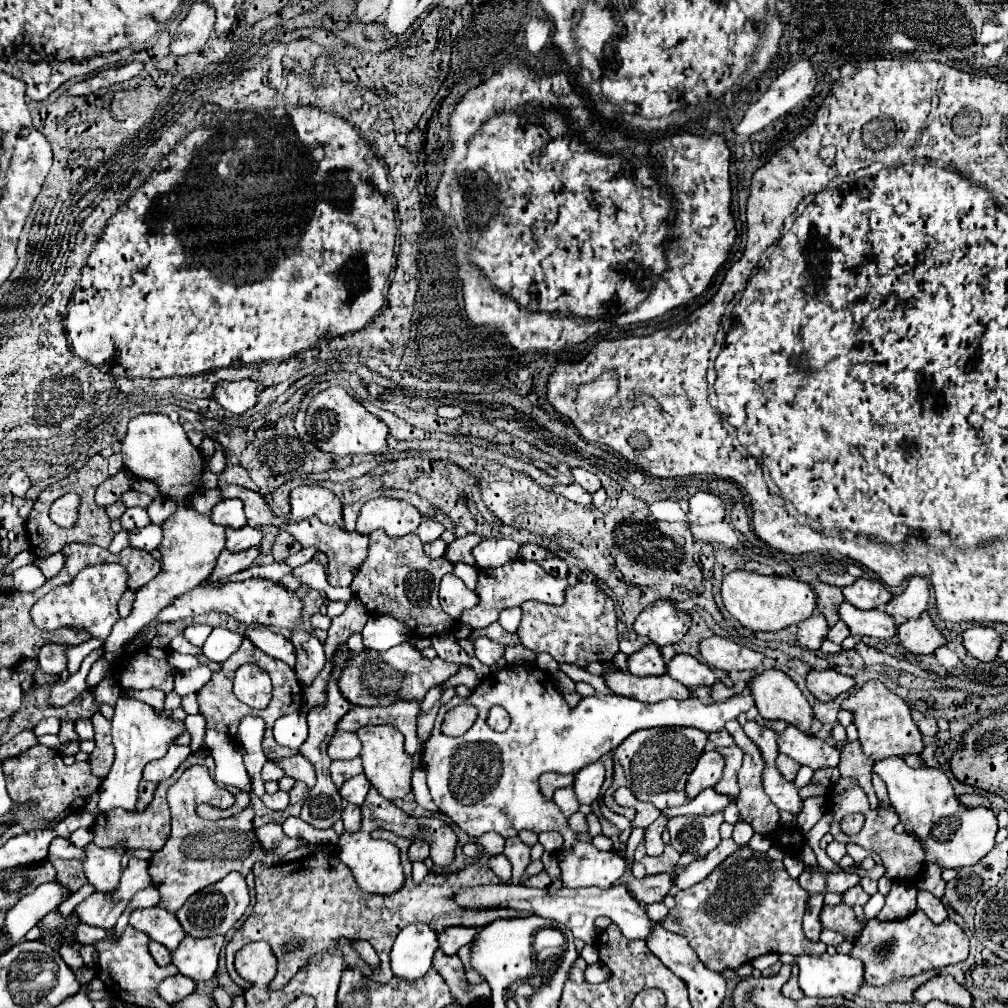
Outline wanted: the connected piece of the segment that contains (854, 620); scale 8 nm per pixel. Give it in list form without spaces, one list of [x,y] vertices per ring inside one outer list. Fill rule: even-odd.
[[[848,602],[838,606],[840,620],[850,628],[850,634],[858,636],[874,636],[874,638],[890,638],[896,636],[896,624],[892,616],[882,610],[858,610]]]

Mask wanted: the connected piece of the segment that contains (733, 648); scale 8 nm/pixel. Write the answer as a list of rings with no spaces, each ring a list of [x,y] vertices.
[[[710,636],[700,640],[698,644],[702,660],[718,670],[734,672],[734,670],[756,670],[762,666],[764,654],[754,652],[750,648],[742,648],[736,642],[722,638],[722,636]]]

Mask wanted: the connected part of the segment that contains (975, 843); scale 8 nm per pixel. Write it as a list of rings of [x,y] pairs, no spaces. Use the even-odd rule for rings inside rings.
[[[886,758],[874,764],[874,772],[886,782],[888,798],[896,808],[906,832],[916,836],[926,852],[926,862],[940,868],[974,866],[994,848],[998,830],[996,814],[990,808],[966,808],[958,802],[948,776],[940,768],[910,768],[900,758]]]

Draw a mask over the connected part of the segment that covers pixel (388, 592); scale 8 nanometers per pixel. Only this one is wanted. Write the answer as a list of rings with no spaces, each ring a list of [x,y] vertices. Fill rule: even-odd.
[[[374,532],[370,536],[368,558],[364,566],[360,566],[350,588],[372,616],[392,616],[408,624],[408,630],[416,636],[434,636],[450,630],[456,623],[438,602],[438,586],[448,572],[452,572],[452,564],[444,558],[428,558],[418,536],[408,534],[400,540],[392,540],[384,536],[384,532]],[[388,604],[398,606],[402,612],[384,612]]]

